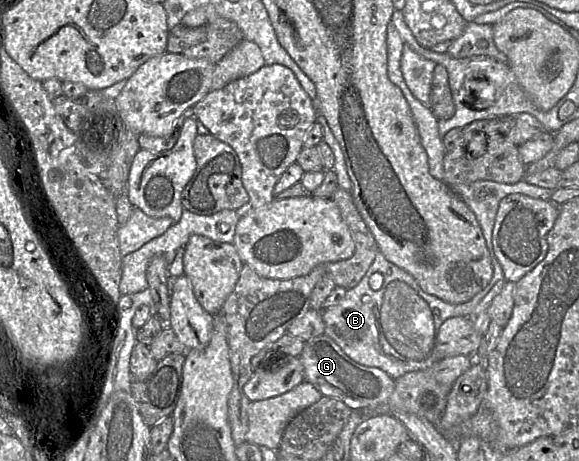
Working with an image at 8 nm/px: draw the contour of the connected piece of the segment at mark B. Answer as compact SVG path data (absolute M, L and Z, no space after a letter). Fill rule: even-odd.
M379 252L362 280L355 287L347 289L341 302L321 311L325 323L324 334L333 339L345 354L355 362L364 366L379 368L393 379L398 379L409 372L426 369L439 361L436 359L436 336L443 322L451 317L468 317L475 309L487 309L493 298L501 292L506 281L504 281L502 268L493 254L492 266L493 277L490 282L497 283L488 294L487 287L465 303L452 304L424 292L411 274L389 262ZM374 273L380 273L383 276L382 287L378 290L373 290L369 282Z

